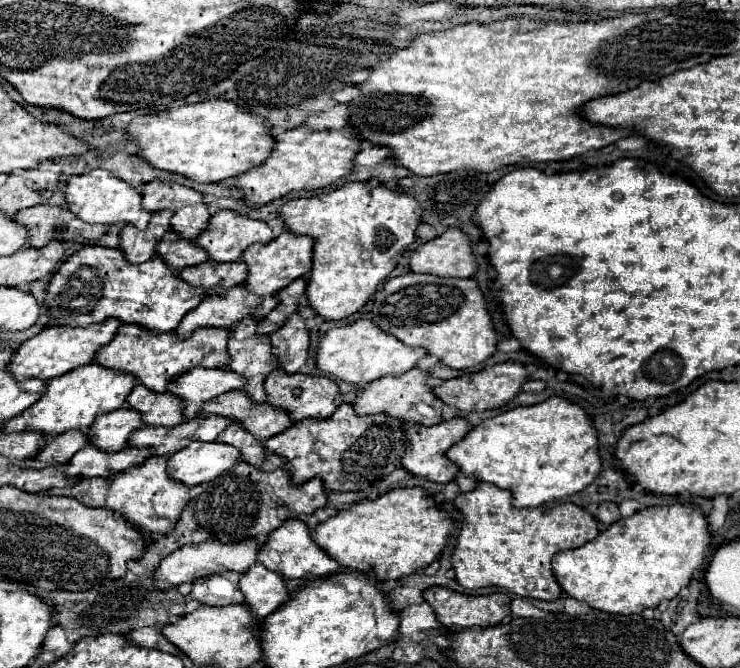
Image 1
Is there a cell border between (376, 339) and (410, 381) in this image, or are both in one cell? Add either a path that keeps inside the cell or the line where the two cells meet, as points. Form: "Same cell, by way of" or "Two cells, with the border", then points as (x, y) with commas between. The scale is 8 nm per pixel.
Two cells, with the border (359, 388), (388, 375), (398, 376), (404, 374), (415, 367)

